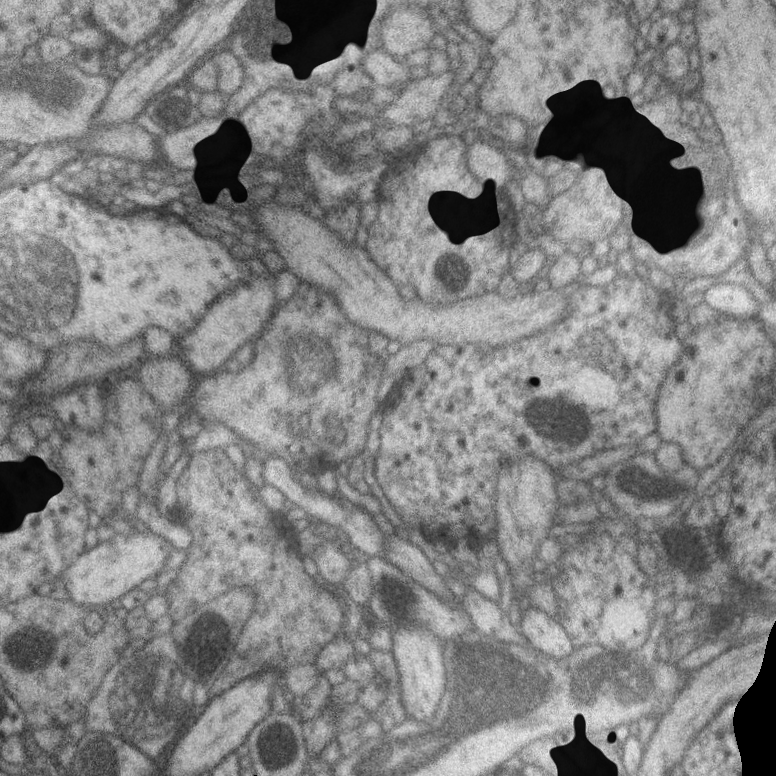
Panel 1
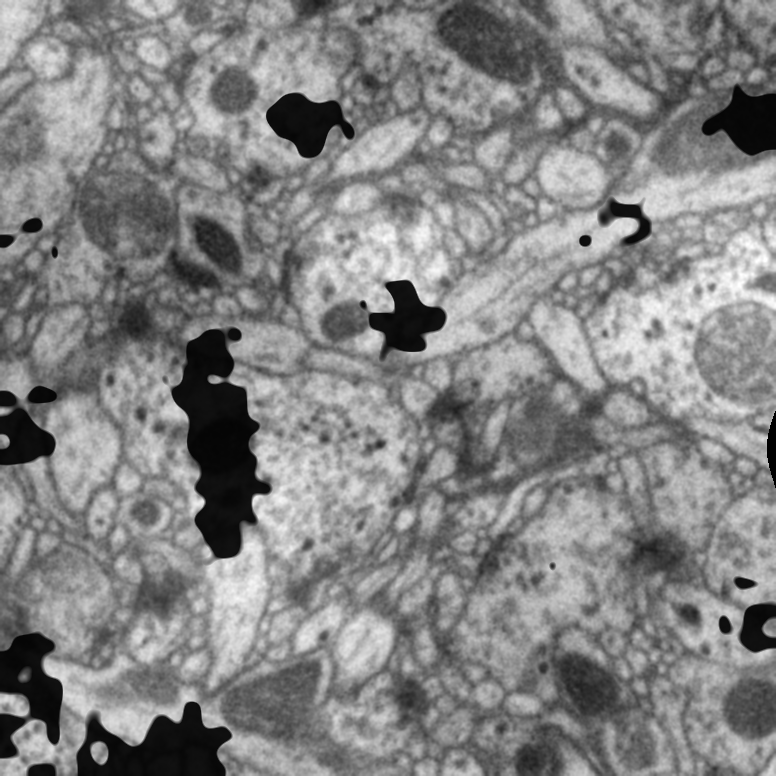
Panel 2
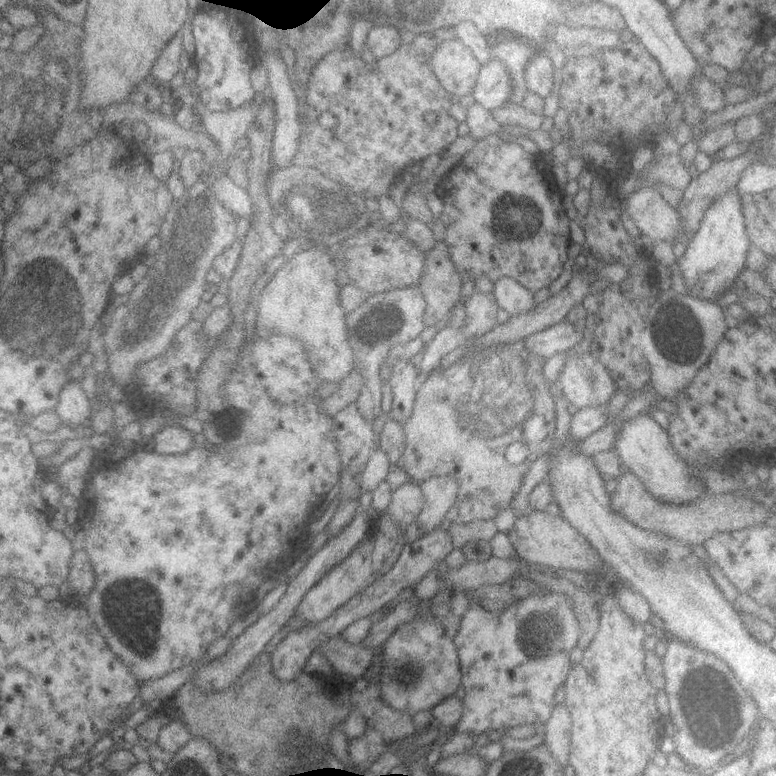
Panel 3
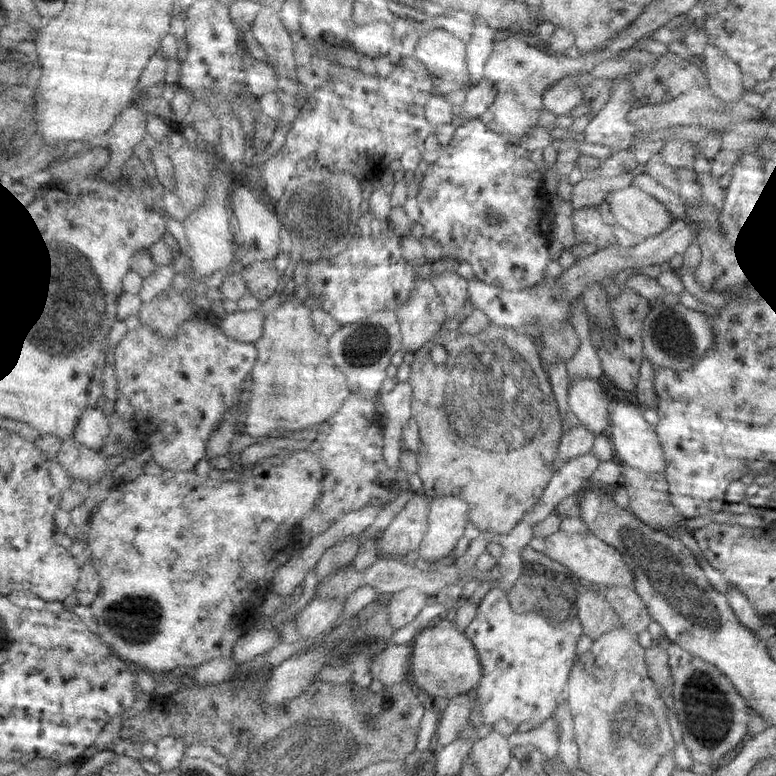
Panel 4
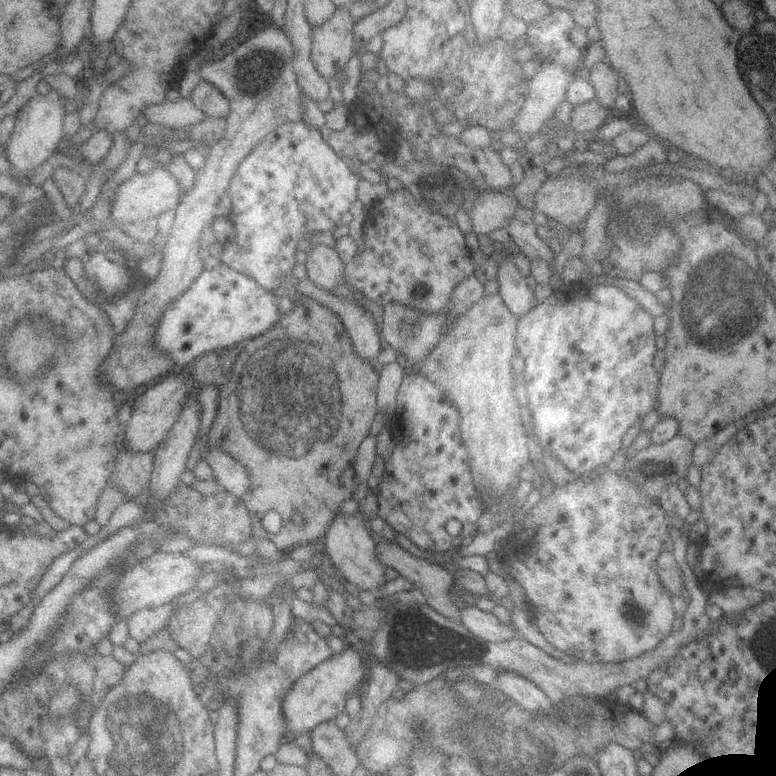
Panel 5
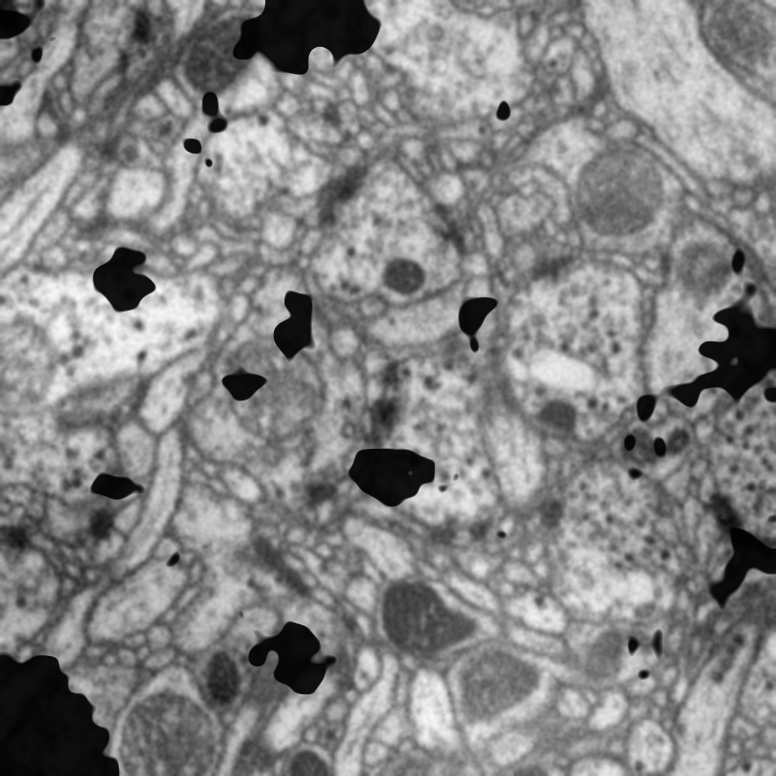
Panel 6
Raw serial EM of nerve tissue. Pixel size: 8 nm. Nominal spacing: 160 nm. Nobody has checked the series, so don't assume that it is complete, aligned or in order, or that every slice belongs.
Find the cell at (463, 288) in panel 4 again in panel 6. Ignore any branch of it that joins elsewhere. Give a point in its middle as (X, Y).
(278, 231)

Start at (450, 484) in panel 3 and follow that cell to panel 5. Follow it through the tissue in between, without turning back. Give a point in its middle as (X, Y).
(349, 544)

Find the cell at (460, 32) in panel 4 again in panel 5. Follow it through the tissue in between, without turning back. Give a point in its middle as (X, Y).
(318, 7)

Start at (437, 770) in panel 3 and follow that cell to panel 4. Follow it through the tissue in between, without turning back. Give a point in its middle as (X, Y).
(491, 755)

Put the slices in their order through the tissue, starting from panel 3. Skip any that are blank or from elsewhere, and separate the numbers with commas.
3, 4, 5, 6, 1, 2

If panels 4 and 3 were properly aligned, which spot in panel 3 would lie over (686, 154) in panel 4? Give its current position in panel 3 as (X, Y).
(666, 148)

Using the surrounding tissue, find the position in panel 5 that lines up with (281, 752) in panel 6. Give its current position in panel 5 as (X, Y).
(260, 766)

